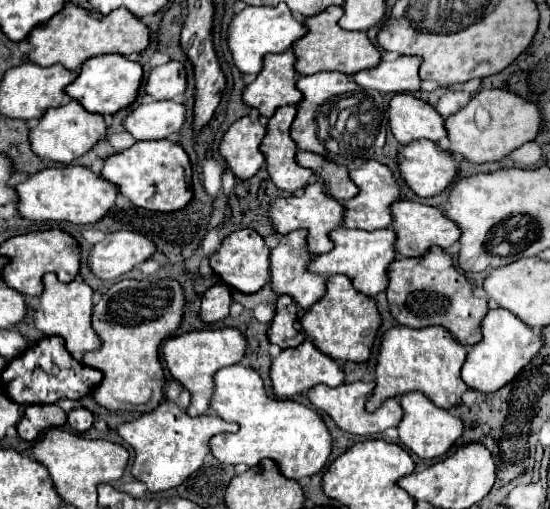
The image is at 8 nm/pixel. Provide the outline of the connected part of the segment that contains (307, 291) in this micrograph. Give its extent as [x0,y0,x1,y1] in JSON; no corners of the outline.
[270,230,324,310]

